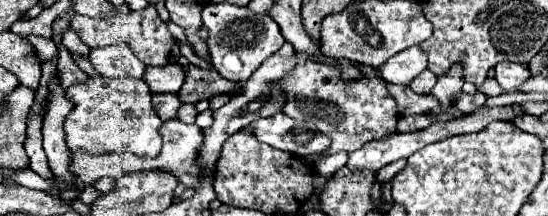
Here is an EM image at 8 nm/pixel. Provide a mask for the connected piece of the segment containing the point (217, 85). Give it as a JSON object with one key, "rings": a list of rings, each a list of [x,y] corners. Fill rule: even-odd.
{"rings":[[[188,65],[184,69],[186,69],[186,81],[178,91],[178,99],[182,103],[198,103],[218,93],[228,93],[232,91],[232,87],[240,87],[238,83],[220,77],[214,69],[200,69],[194,65]]]}

